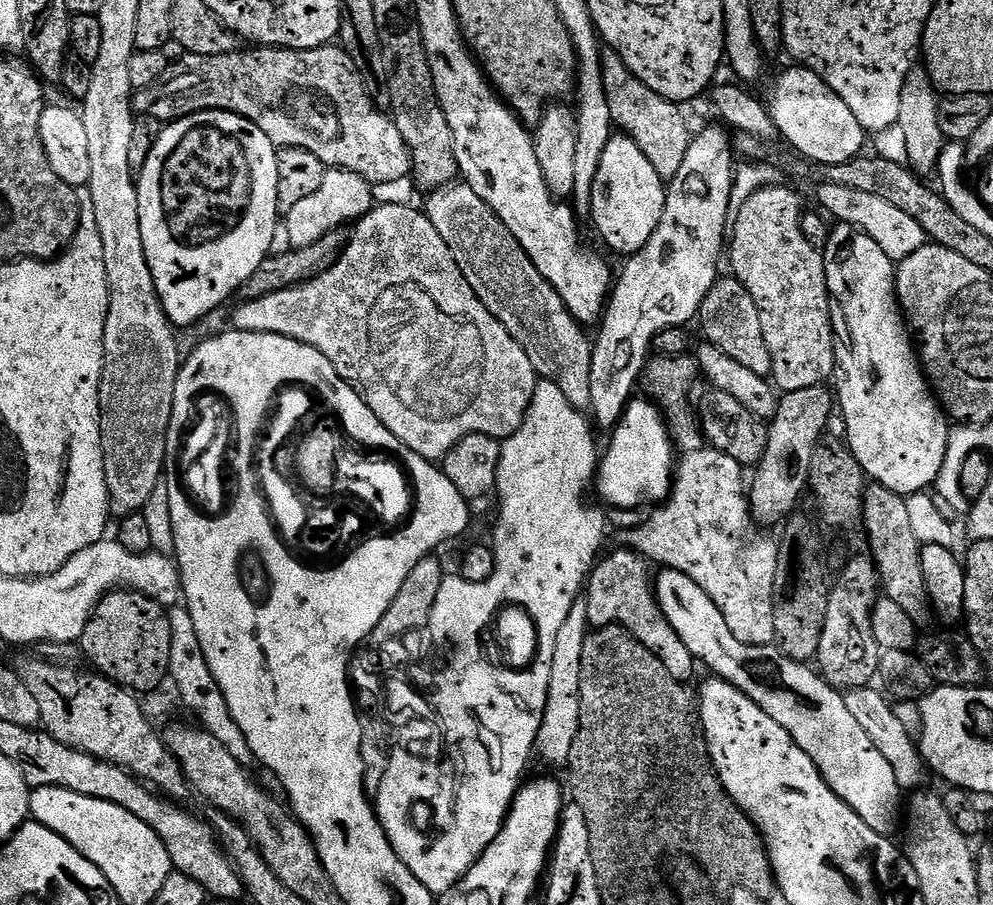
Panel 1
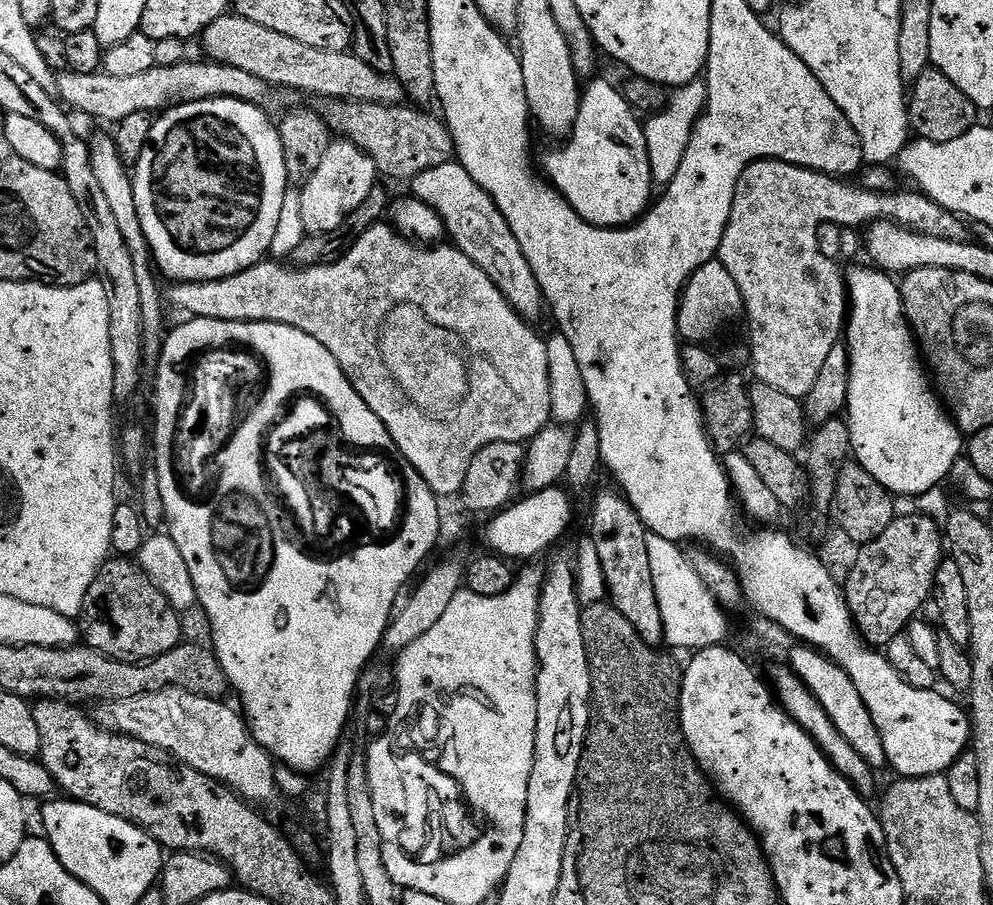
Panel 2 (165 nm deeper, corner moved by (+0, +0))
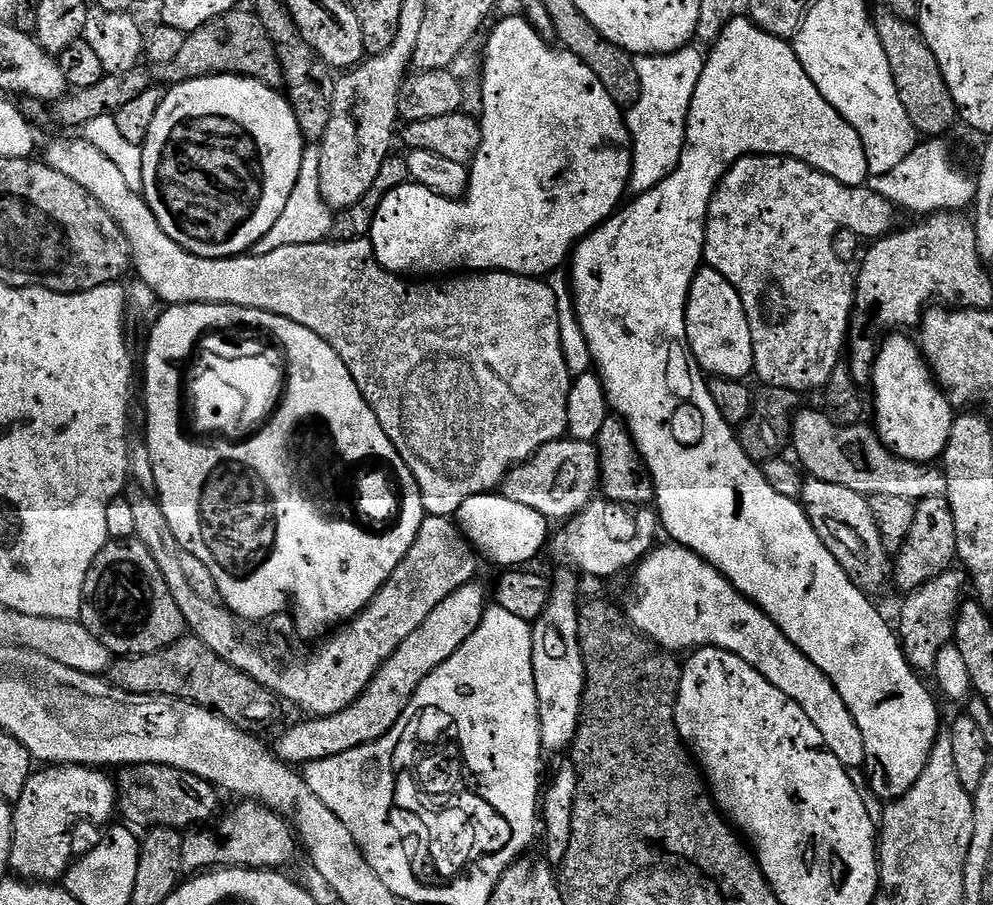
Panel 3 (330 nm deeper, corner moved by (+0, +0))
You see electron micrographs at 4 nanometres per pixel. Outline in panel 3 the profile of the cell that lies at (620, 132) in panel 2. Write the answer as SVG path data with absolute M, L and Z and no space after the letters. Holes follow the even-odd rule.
M523 15L520 16L508 16L505 20L500 20L492 28L492 33L488 36L488 41L484 44L484 73L480 76L480 112L478 119L480 121L480 133L482 134L482 142L480 143L480 149L478 154L473 158L470 165L470 171L468 174L468 190L464 193L462 198L453 198L450 196L439 196L434 194L434 190L430 190L426 186L417 184L415 182L407 182L392 192L386 194L381 199L381 205L378 206L376 217L373 220L372 231L370 233L370 239L372 242L372 249L376 255L376 261L387 272L394 272L404 278L436 278L441 274L460 274L467 270L469 273L475 274L478 272L509 272L515 276L530 276L533 278L544 278L549 274L563 269L566 261L571 257L575 247L580 243L584 237L589 236L591 232L595 232L605 220L610 219L611 216L615 216L618 209L621 207L622 201L620 199L624 196L624 191L629 191L632 182L632 139L628 133L628 121L625 113L622 111L621 105L614 102L614 98L610 98L610 93L606 91L606 86L602 86L602 82L598 82L598 74L594 74L594 70L590 70L590 66L586 66L580 61L577 56L570 54L569 52L561 50L559 47L553 46L551 48L548 45L549 41L545 37L541 36L539 30L534 27L530 21Z

